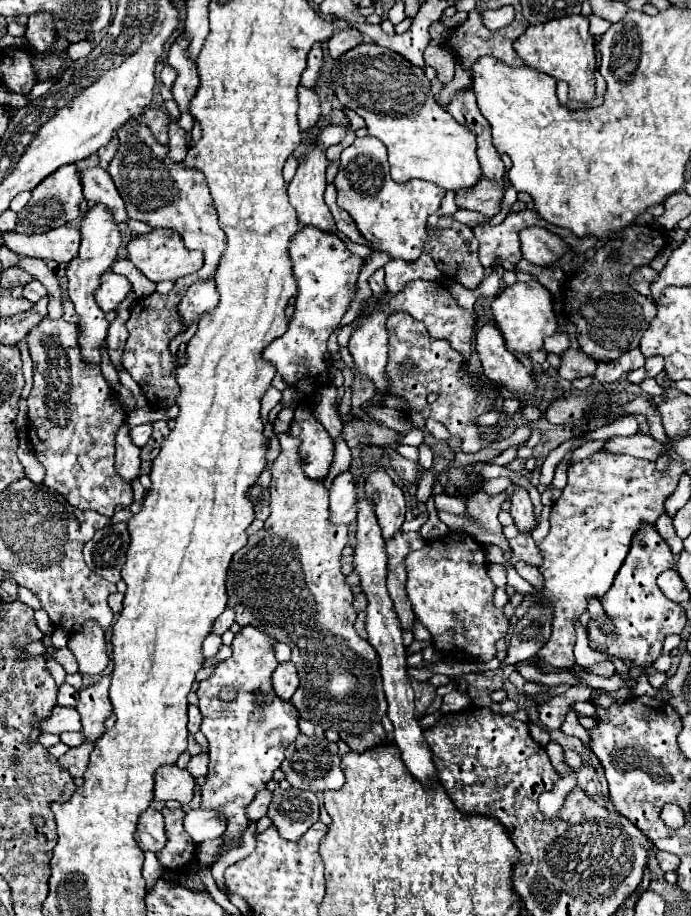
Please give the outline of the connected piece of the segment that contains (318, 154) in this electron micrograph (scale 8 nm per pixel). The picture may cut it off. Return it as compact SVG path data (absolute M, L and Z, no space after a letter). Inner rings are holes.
M312 133L310 135L310 143L304 151L304 161L298 165L296 169L296 175L294 179L290 181L288 185L288 197L290 197L290 203L292 207L296 209L298 213L298 221L302 225L312 225L312 227L318 227L322 231L336 231L336 225L334 225L334 219L332 219L332 213L328 209L328 205L324 203L324 189L326 189L326 169L330 165L330 161L326 159L326 153L318 147L314 147L318 141L318 135Z

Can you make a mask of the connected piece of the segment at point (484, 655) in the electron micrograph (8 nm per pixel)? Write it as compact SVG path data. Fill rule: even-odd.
M448 533L446 539L428 541L424 549L408 555L406 591L414 615L430 631L432 645L438 653L460 649L476 661L496 657L494 643L506 637L510 621L504 611L494 605L494 583L486 573L486 553L480 543L468 535Z

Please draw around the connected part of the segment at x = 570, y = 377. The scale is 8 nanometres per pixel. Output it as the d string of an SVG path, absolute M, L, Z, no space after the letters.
M570 347L562 353L562 365L558 369L560 377L566 381L574 381L578 377L594 377L598 363L588 357L586 353L580 353L580 349Z

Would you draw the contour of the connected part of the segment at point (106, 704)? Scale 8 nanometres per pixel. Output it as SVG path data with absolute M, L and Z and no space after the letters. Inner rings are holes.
M110 675L102 676L96 685L80 691L80 703L76 705L76 711L80 713L86 743L94 743L98 737L104 735L104 721L112 713L112 705L108 699L110 682Z

